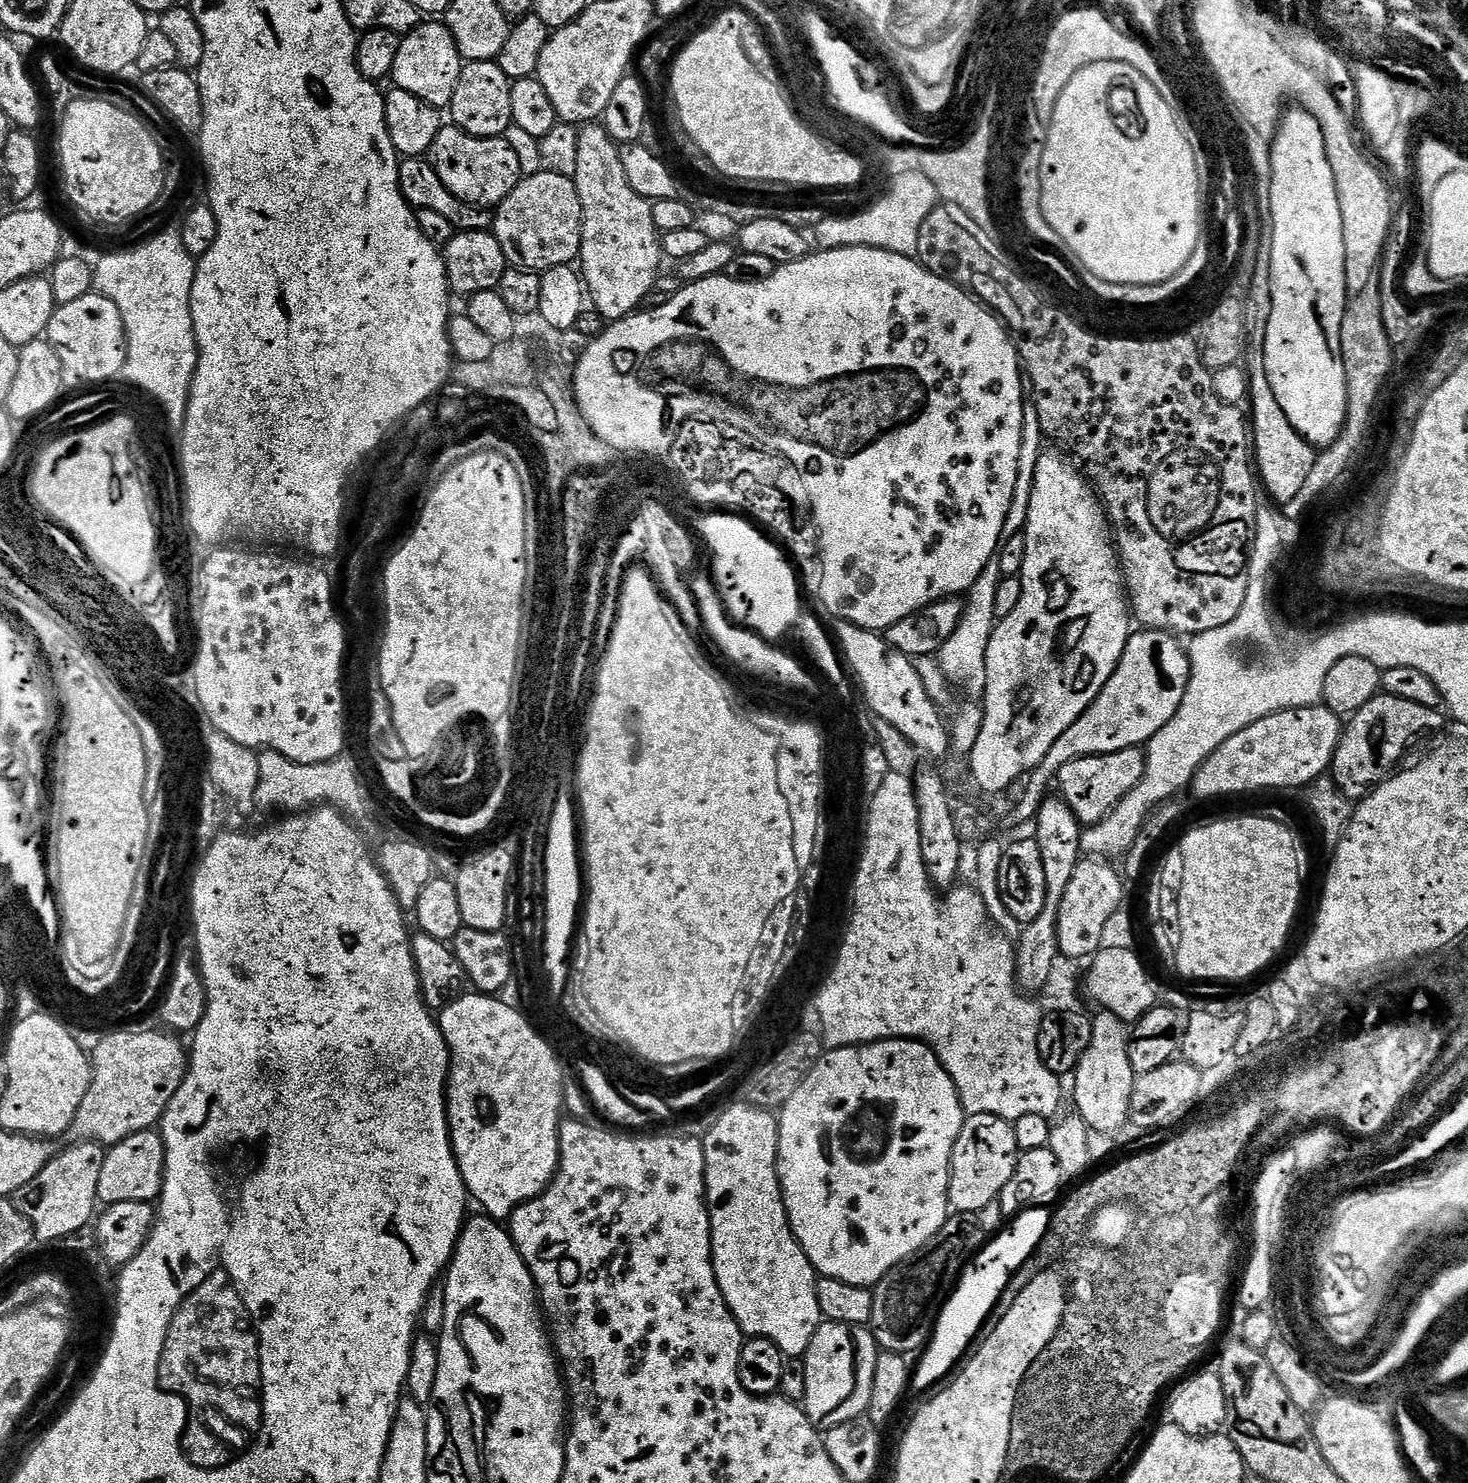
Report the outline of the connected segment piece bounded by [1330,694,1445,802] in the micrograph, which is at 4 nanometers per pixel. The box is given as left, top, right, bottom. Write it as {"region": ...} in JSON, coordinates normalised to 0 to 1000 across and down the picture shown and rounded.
{"region":[[[941,468],[928,476],[922,483],[918,483],[915,489],[913,500],[909,506],[906,523],[910,531],[917,539],[926,541],[941,528],[946,523],[948,515],[954,512],[954,509],[961,503],[972,491],[981,491],[984,483],[981,480],[958,473],[958,471]]]}

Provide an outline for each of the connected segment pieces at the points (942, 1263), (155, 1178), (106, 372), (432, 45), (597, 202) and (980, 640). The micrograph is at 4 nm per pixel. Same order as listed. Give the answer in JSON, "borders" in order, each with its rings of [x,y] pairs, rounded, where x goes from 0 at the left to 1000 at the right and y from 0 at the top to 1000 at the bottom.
{"borders":[[[[663,818],[649,819],[631,840],[602,860],[594,869],[595,886],[593,898],[597,907],[604,912],[626,912],[635,903],[638,890],[651,868],[654,858],[671,838],[672,832]]],[[[101,762],[89,765],[83,770],[76,772],[71,777],[69,792],[67,792],[66,810],[73,813],[80,811],[101,811],[108,810],[109,803],[112,799],[112,771],[108,763]]],[[[67,196],[59,198],[59,201],[53,201],[50,204],[45,204],[39,207],[38,211],[34,214],[31,229],[37,233],[40,241],[42,241],[42,252],[44,261],[46,263],[54,263],[58,260],[67,260],[78,257],[84,250],[87,231],[84,227],[83,212],[80,212],[80,206],[75,204]]],[[[287,15],[273,26],[271,39],[268,39],[268,47],[266,54],[269,59],[282,63],[282,66],[290,69],[294,73],[302,74],[307,71],[309,58],[312,58],[312,53],[315,50],[316,44],[317,41],[307,23],[304,16]]],[[[403,82],[401,83],[400,85],[396,86],[394,87],[395,92],[394,93],[394,115],[392,117],[392,123],[392,123],[392,127],[394,128],[394,134],[396,136],[396,151],[395,152],[395,164],[394,165],[394,171],[395,170],[395,178],[394,177],[394,183],[396,184],[397,191],[399,195],[399,200],[400,202],[402,203],[402,205],[407,208],[407,210],[409,210],[410,212],[412,213],[412,216],[416,217],[418,216],[423,216],[425,213],[430,213],[431,210],[434,210],[437,207],[436,205],[438,204],[439,202],[441,201],[441,199],[444,197],[444,194],[447,192],[447,185],[450,183],[450,175],[451,176],[451,159],[450,157],[448,156],[447,153],[446,152],[446,144],[444,144],[444,138],[442,136],[438,135],[433,128],[429,125],[429,120],[426,120],[426,115],[424,115],[424,107],[422,106],[422,100],[423,98],[420,97],[419,94],[417,94],[417,91],[416,91],[412,86],[411,86],[408,83]]],[[[677,376],[673,380],[672,384],[666,387],[666,392],[663,392],[663,395],[659,397],[655,419],[639,440],[640,449],[646,461],[652,467],[657,467],[657,469],[659,471],[670,470],[672,465],[672,436],[674,436],[676,426],[680,420],[677,414],[677,406],[679,405],[682,390],[681,378]]]]}

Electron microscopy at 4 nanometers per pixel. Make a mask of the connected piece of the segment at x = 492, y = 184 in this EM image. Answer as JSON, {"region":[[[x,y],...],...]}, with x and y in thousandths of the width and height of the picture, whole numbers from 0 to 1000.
{"region":[[[310,85],[300,86],[298,93],[296,93],[294,96],[293,109],[298,120],[301,120],[301,125],[304,125],[307,131],[315,134],[318,138],[341,138],[356,121],[353,105],[343,94],[326,93]]]}

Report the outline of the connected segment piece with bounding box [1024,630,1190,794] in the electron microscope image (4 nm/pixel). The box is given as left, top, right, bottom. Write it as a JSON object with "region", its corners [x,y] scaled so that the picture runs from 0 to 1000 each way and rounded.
{"region":[[[774,425],[769,428],[767,438],[764,438],[764,444],[753,463],[751,463],[748,471],[745,471],[743,476],[718,500],[715,508],[700,522],[698,529],[700,535],[713,533],[728,513],[780,502],[794,490],[794,487],[797,487],[797,484],[800,484],[800,481],[802,481],[802,476],[805,476],[811,460],[811,446],[807,435],[798,426]]]}

